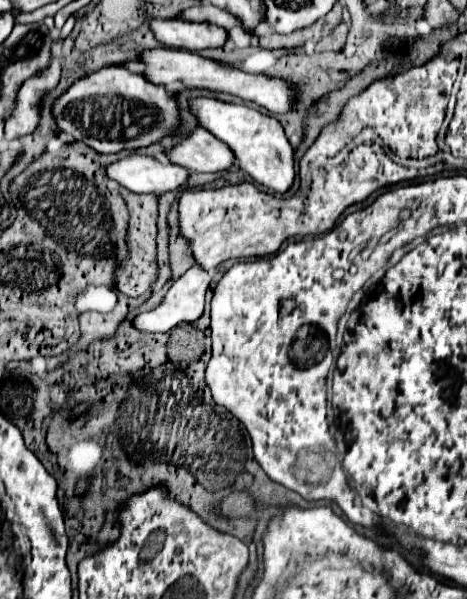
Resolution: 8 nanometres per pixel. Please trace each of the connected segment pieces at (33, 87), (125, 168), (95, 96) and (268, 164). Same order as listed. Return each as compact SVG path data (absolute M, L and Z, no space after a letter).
M57 57L49 61L49 67L41 71L41 75L33 75L25 81L17 93L17 107L13 107L13 115L5 123L5 137L9 141L17 139L19 135L29 135L35 131L39 123L39 103L41 97L57 87L61 75L61 65Z
M131 153L129 157L123 157L115 163L111 163L107 167L107 175L109 175L109 179L117 181L121 187L125 187L133 193L165 193L165 191L175 191L181 185L185 185L187 177L189 177L189 171L183 169L183 167L171 165L171 163L159 163L153 157Z
M103 67L103 69L97 69L97 71L77 79L61 97L57 97L53 101L51 113L53 113L53 119L59 129L57 137L61 141L69 143L73 137L75 141L83 141L99 153L117 153L121 149L147 147L147 145L163 139L171 129L175 129L179 125L179 115L177 115L177 105L175 105L173 93L149 83L143 75L131 73L123 67Z
M211 97L189 99L189 111L197 119L201 127L205 127L213 137L223 141L235 155L235 165L249 173L263 187L285 193L295 177L293 171L293 147L289 145L281 123L257 109L249 109L247 105L225 103Z

